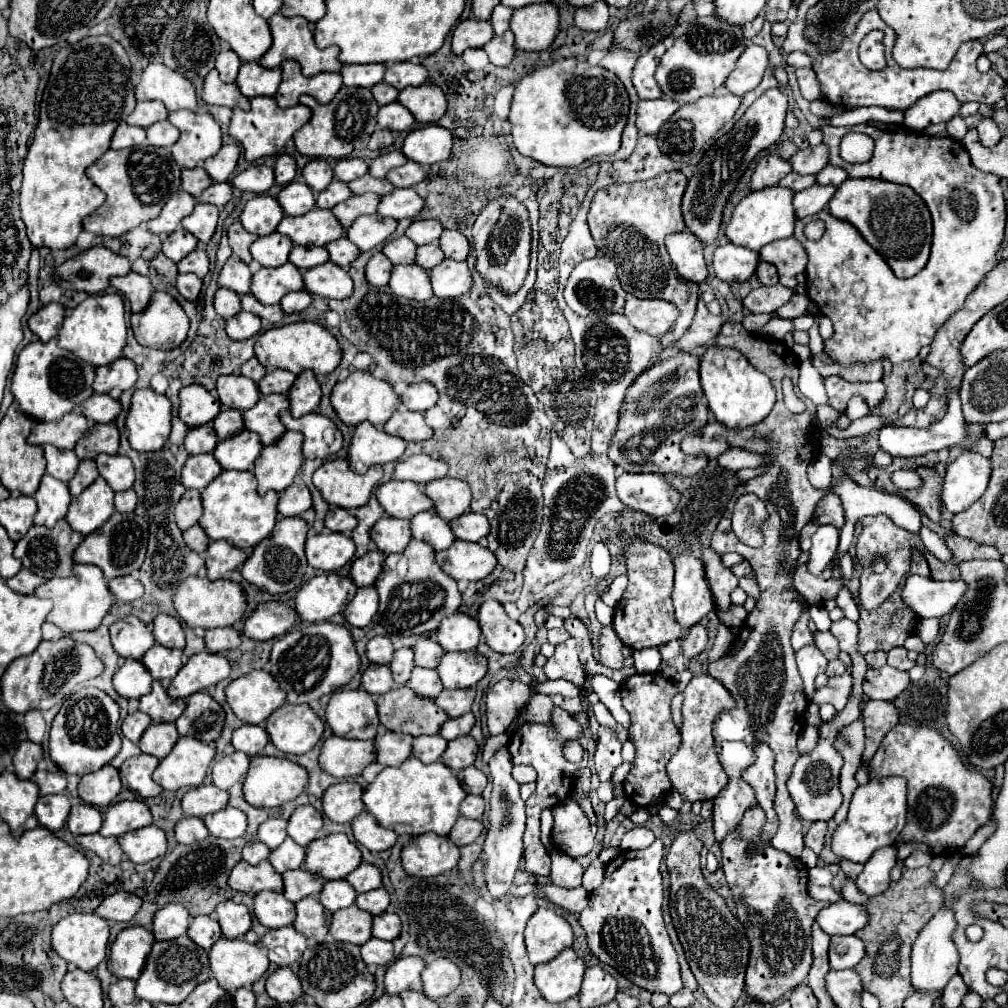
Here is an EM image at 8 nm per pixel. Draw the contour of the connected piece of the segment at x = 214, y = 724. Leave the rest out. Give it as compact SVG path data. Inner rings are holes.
M197 692L187 700L187 710L177 718L175 726L181 736L191 736L201 742L215 742L225 724L223 706L207 692Z

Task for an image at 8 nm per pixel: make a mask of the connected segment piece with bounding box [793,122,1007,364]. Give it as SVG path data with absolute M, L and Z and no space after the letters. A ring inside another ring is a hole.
M865 122L865 124L857 124L857 126L847 126L847 128L825 126L825 128L821 128L821 132L825 136L823 142L831 148L829 162L845 168L849 172L849 178L883 178L889 182L907 184L925 200L925 204L931 212L931 218L933 218L931 258L919 274L915 274L913 278L905 278L905 280L899 280L897 276L893 276L893 270L865 242L865 238L851 224L831 216L829 210L821 210L813 218L803 218L803 220L795 222L793 236L803 244L803 248L809 254L809 264L805 270L807 294L817 304L819 312L825 314L827 318L831 318L833 328L835 328L833 338L825 340L825 352L843 364L871 362L871 360L881 360L883 356L887 356L893 364L911 360L919 354L919 350L923 346L929 346L933 342L937 328L953 312L957 312L963 306L967 294L973 292L977 288L977 284L985 278L985 274L997 264L995 254L1003 240L1005 216L1007 216L999 178L977 170L971 164L969 154L965 152L961 142L951 140L951 138L935 138L935 136L927 136L927 134L909 132L909 128L903 124L895 126L895 124L881 124L881 122ZM849 132L861 132L875 140L875 152L869 162L849 164L839 156L841 138ZM811 220L825 222L825 232L819 240L809 240L805 236L805 226Z

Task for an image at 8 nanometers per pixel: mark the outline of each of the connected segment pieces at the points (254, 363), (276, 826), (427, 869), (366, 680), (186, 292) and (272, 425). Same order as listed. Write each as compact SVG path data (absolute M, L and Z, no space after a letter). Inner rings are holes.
M251 358L251 360L247 360L247 362L241 366L241 374L247 376L247 378L251 378L251 380L255 380L255 382L259 382L259 380L267 374L267 368L261 366L257 358Z
M269 818L259 826L259 842L267 844L275 850L287 838L287 820L283 818Z
M421 834L421 836L413 836L403 846L401 858L409 874L427 878L427 876L439 876L451 872L457 866L461 852L449 840L449 836Z
M369 664L369 668L361 676L361 684L369 694L381 696L393 688L393 672L389 666Z
M179 274L177 276L177 290L189 302L197 302L199 300L201 286L203 286L203 282L193 274Z
M287 394L263 396L251 410L243 412L245 428L251 432L257 432L261 436L261 442L269 446L285 434L285 426L279 418L279 412L287 408L289 408Z

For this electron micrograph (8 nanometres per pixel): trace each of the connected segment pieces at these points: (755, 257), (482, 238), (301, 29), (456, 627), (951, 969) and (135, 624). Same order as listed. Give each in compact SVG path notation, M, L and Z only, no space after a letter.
M735 244L719 246L713 254L713 270L725 282L747 282L755 274L759 262L761 258L757 252Z
M499 196L491 200L473 224L477 270L485 276L489 284L495 284L505 294L517 292L527 276L529 250L531 250L531 228L527 208L513 196Z
M273 14L269 18L269 26L271 26L271 34L273 34L273 46L259 60L259 64L263 64L265 68L277 68L285 60L297 60L301 64L301 72L305 76L315 76L319 72L339 72L341 70L343 64L339 62L339 48L337 46L329 46L325 50L317 48L315 40L313 40L311 26L305 18L285 18L283 14Z
M457 612L453 616L447 616L439 630L437 630L439 644L445 652L457 652L457 650L475 650L481 638L481 628L477 618Z
M941 906L935 916L925 924L925 928L919 932L913 950L911 950L911 982L915 990L943 990L947 982L957 974L959 966L959 952L953 944L953 932L957 928L955 912L951 906Z
M133 616L117 620L111 626L111 642L119 656L135 658L135 660L141 660L143 654L151 646L155 646L155 638L147 628L147 624L143 624Z

